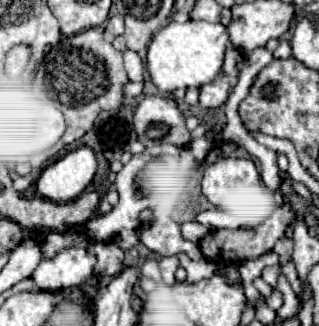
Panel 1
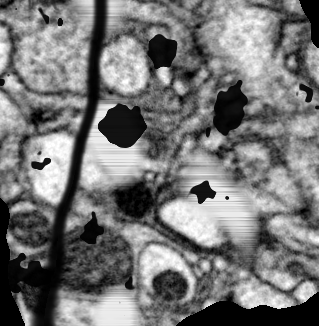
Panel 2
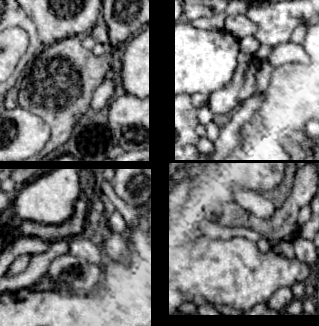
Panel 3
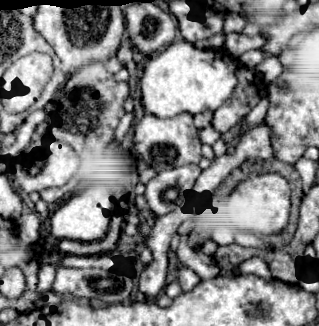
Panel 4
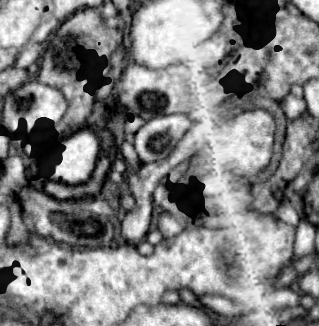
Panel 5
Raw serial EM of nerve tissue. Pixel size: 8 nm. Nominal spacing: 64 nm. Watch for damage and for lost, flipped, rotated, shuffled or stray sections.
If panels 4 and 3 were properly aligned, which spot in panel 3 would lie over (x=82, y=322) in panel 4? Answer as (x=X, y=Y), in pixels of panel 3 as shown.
(x=43, y=305)

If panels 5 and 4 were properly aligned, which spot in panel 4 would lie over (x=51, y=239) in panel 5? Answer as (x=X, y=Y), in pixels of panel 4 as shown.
(x=69, y=296)

